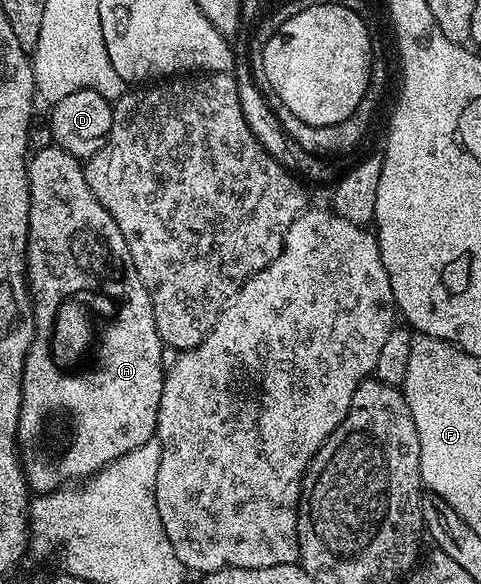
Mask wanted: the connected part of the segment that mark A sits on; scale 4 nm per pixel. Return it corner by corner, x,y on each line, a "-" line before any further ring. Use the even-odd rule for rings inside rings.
55,146
31,153
28,161
28,189
30,190
30,218
28,219
26,275
28,277
28,294
32,298
36,333
32,338
32,345
26,354
24,363
21,406
16,427
16,447
20,454
20,465
24,468
24,477
29,489
36,494
45,494
64,485
75,485
77,482
88,480
108,464
122,458
130,450
142,446
143,443
155,437
158,406
162,402
162,386
166,371
166,359
164,360
166,348
160,343
160,335
154,326
154,310
150,302
150,294
146,294
146,286
142,286
142,278
138,278
138,270
134,270
134,262
130,258
126,238
122,238
122,230
118,230
118,222
114,222
114,218
110,218
110,214
102,206
102,202
98,202
98,198
94,198
94,194
86,182
81,157
-
56,356
84,356
84,361
56,360

